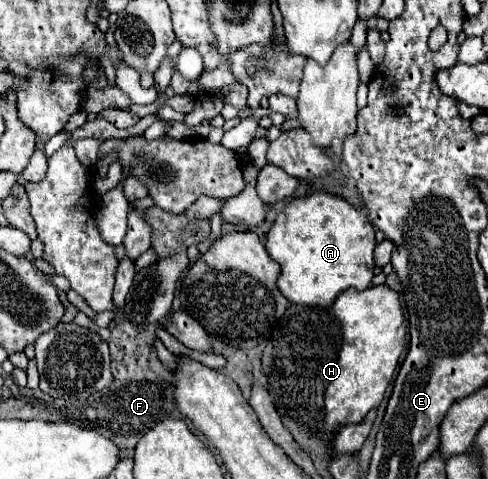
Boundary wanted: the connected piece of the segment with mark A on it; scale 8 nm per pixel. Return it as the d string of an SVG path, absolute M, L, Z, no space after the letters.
M312 193L308 197L292 199L284 207L284 211L278 213L266 239L266 251L282 267L278 289L290 303L308 305L308 307L330 307L336 295L340 295L350 287L360 291L366 289L374 277L374 259L372 259L376 247L374 233L376 229L368 221L368 217L342 197L336 197L332 193Z

